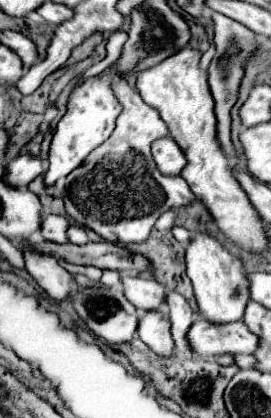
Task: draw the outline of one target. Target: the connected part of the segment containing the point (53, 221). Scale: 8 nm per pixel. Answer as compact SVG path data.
M49 215L43 219L43 227L41 227L41 235L47 241L53 243L65 243L67 237L67 229L69 229L69 221L61 215Z

